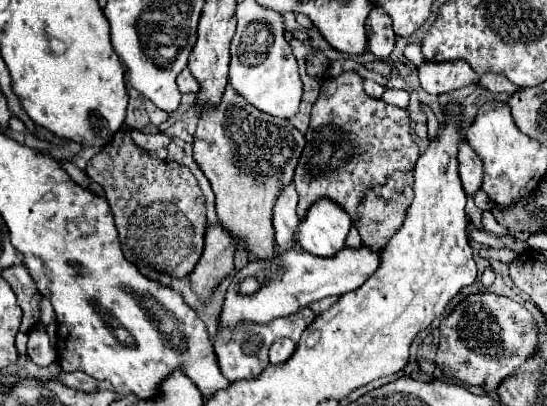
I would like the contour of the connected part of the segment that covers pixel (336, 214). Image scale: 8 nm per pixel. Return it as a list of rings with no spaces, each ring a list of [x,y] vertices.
[[[321,201],[321,205],[313,205],[309,217],[301,221],[297,243],[311,255],[335,257],[345,247],[351,225],[343,209],[337,209],[333,201]]]

